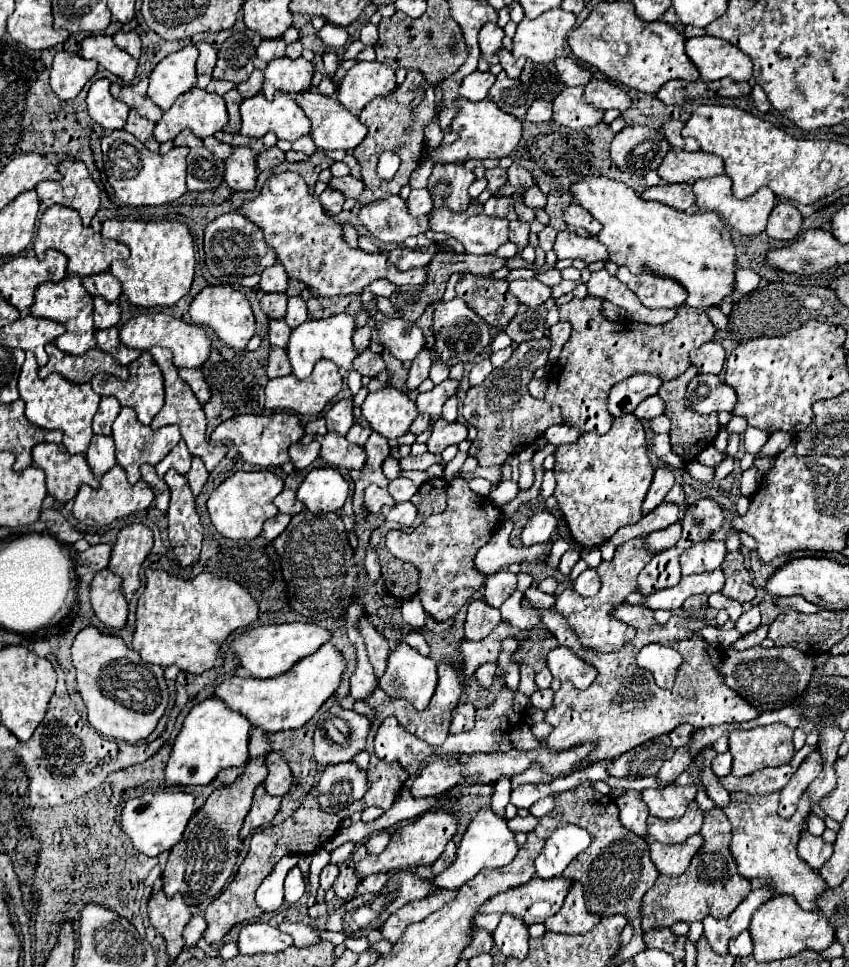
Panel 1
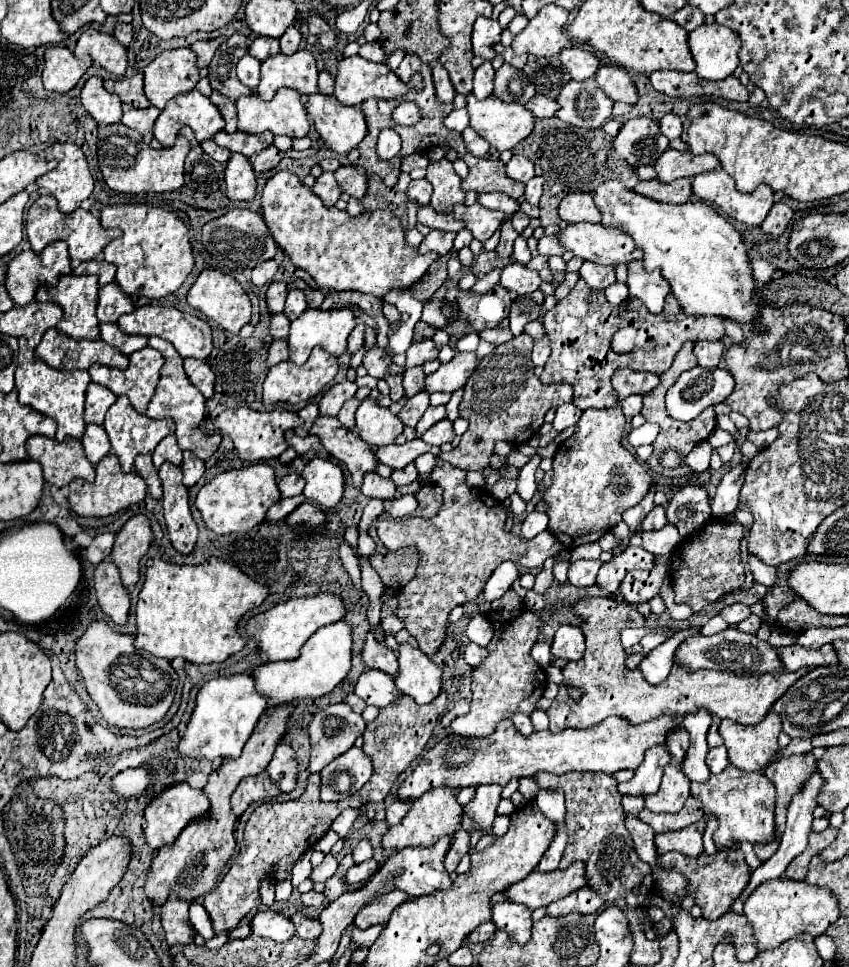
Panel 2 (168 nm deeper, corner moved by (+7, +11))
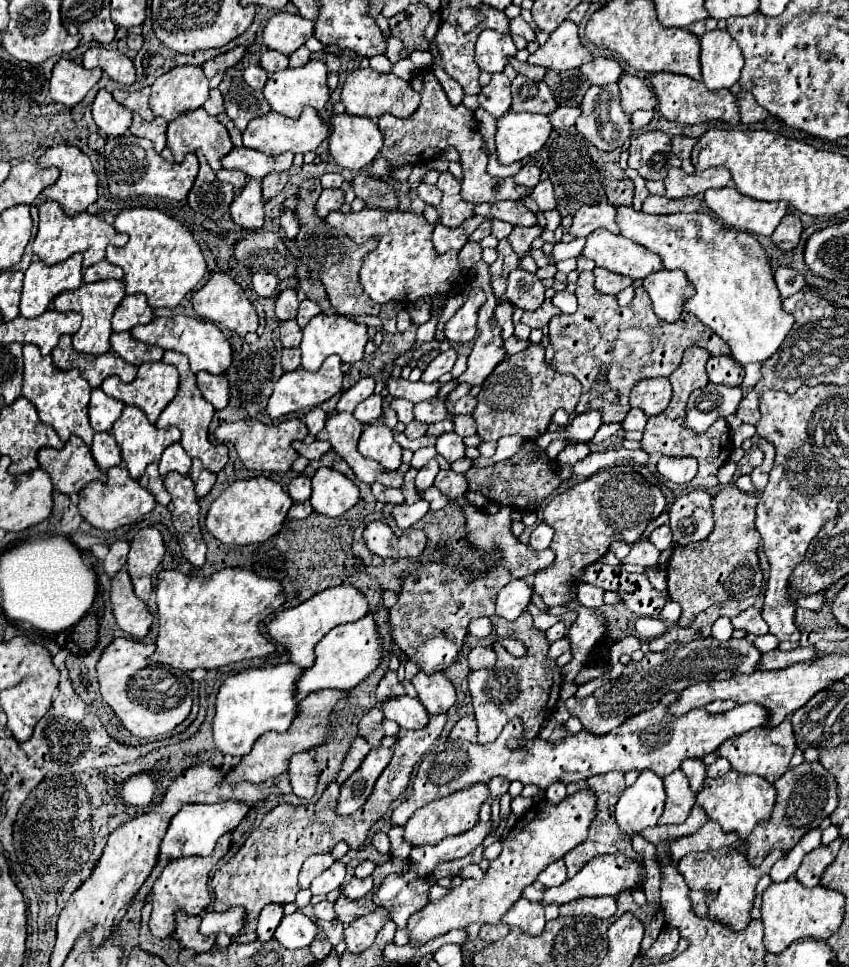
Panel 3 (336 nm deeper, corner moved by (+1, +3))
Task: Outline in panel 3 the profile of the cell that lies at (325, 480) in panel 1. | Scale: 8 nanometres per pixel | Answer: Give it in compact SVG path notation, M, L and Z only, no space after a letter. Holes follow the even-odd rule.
M319 468L311 478L313 510L325 516L341 516L359 500L359 488L333 468Z

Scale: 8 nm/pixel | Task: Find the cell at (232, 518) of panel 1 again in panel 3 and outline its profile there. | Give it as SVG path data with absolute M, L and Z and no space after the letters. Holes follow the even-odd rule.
M267 476L237 480L225 492L221 492L221 496L217 500L211 502L211 508L205 516L205 526L223 544L263 542L263 540L271 538L275 532L279 532L291 504L293 504L293 500L281 488L281 484Z

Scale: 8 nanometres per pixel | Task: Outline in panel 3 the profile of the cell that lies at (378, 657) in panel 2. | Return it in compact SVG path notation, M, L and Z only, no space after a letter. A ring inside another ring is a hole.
M387 670L387 674L381 678L381 682L377 686L377 702L381 702L383 698L389 698L389 696L403 696L403 694L405 694L405 688L399 682L397 672Z

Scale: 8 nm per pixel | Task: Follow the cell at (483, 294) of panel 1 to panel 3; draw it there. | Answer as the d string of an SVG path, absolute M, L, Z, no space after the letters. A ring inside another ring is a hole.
M501 302L501 304L497 304L493 318L495 318L495 322L501 326L501 330L503 330L503 334L501 334L503 340L507 340L507 338L513 336L511 316L513 316L513 304L511 304L511 302Z

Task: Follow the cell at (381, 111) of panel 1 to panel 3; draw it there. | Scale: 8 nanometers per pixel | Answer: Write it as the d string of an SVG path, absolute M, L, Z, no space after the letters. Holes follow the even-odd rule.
M427 68L421 70L417 76L413 76L411 86L415 92L421 94L421 104L409 118L395 118L391 114L383 114L379 118L379 130L385 138L381 156L389 162L391 172L399 170L405 164L427 164L435 156L439 156L445 148L455 148L461 154L461 166L463 166L463 184L461 184L461 196L467 202L479 204L479 202L499 202L499 200L521 200L527 194L525 186L517 186L513 178L497 180L489 176L487 172L487 154L481 150L483 138L479 134L479 124L471 110L461 106L451 106L447 100L441 84L437 82L435 74ZM493 186L499 186L499 192L493 192Z

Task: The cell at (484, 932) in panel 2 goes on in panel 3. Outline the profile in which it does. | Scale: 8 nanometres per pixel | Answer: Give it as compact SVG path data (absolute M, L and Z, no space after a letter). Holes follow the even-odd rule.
M499 924L499 926L483 926L479 930L479 938L491 944L491 942L497 942L499 938L503 938L507 932L509 932L509 926L503 926L503 924Z

